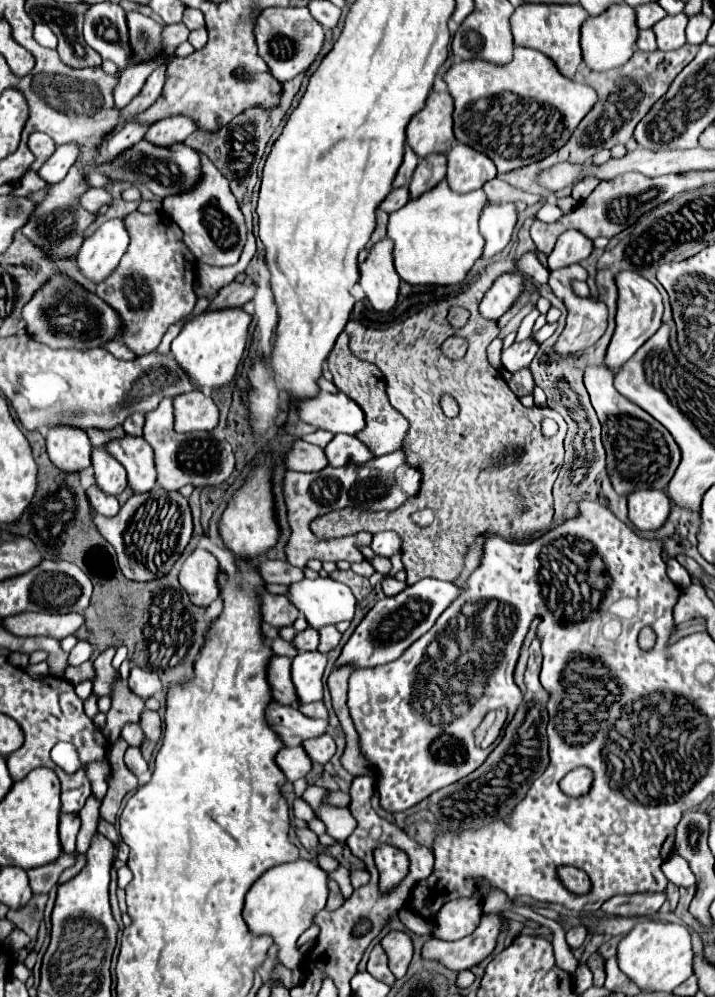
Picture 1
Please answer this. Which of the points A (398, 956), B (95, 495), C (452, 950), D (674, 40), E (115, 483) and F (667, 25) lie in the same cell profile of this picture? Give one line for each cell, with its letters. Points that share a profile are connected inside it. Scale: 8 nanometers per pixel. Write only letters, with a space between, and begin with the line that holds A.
A
B
C
D F
E

